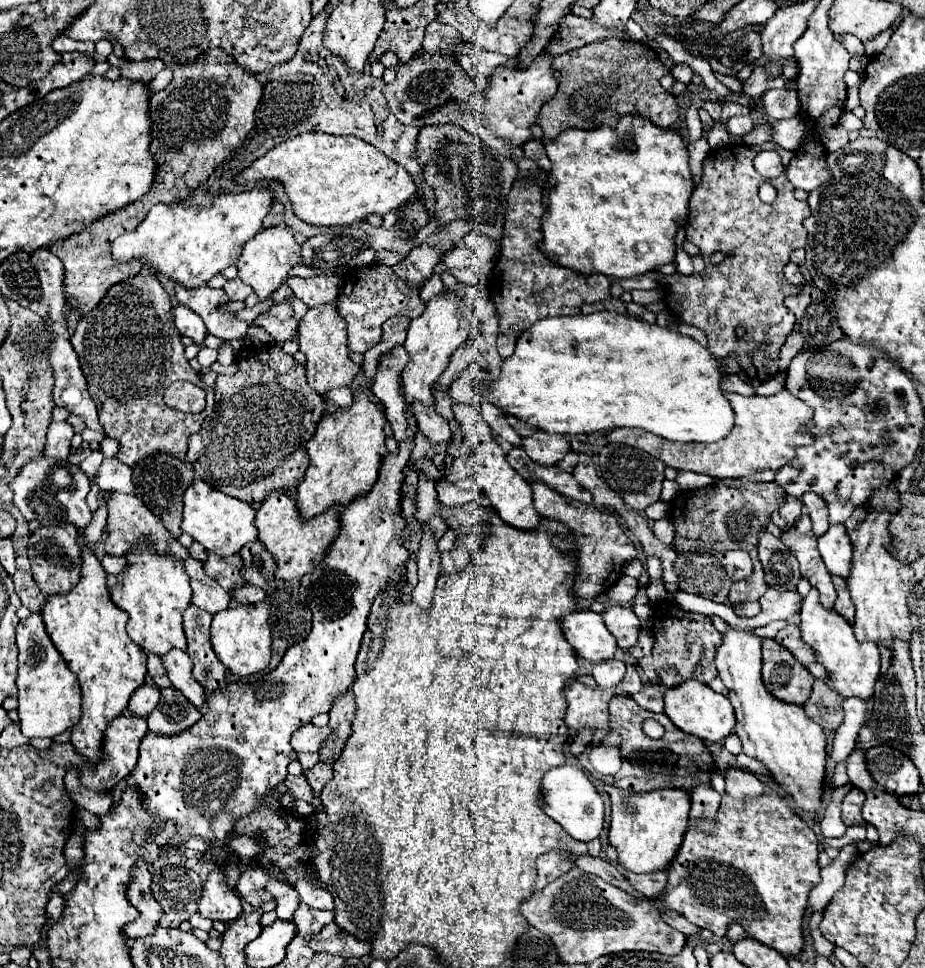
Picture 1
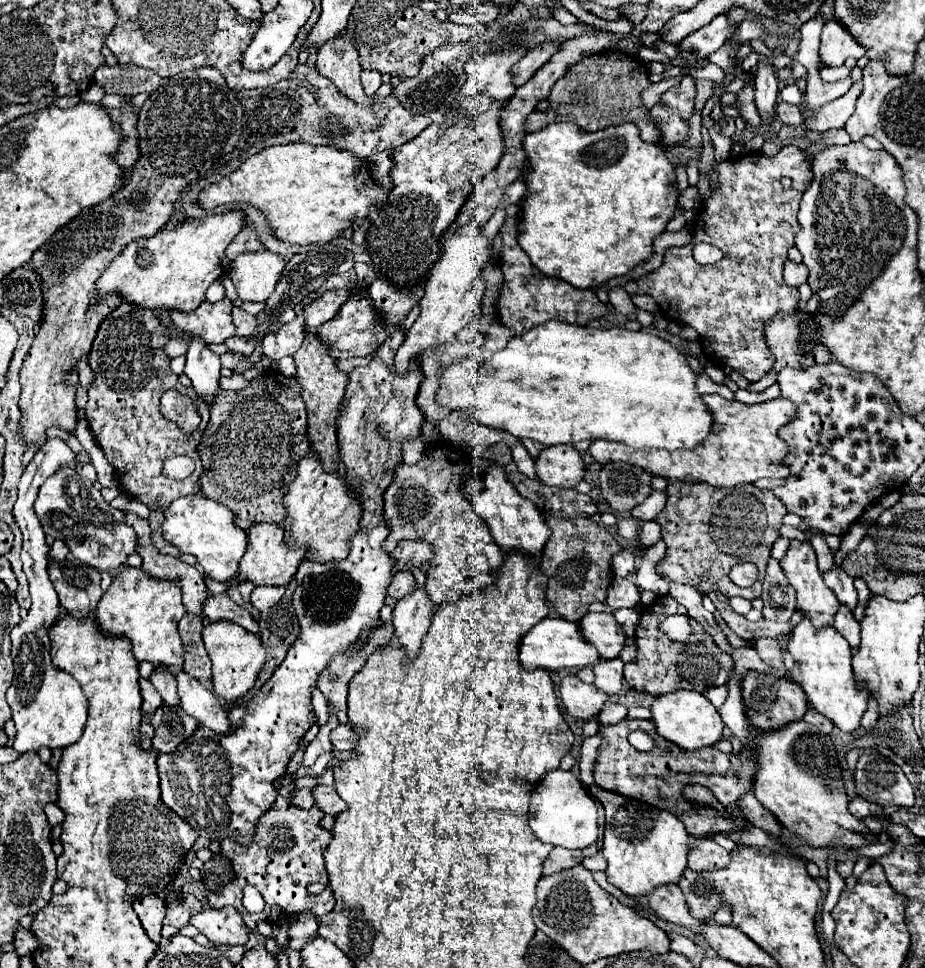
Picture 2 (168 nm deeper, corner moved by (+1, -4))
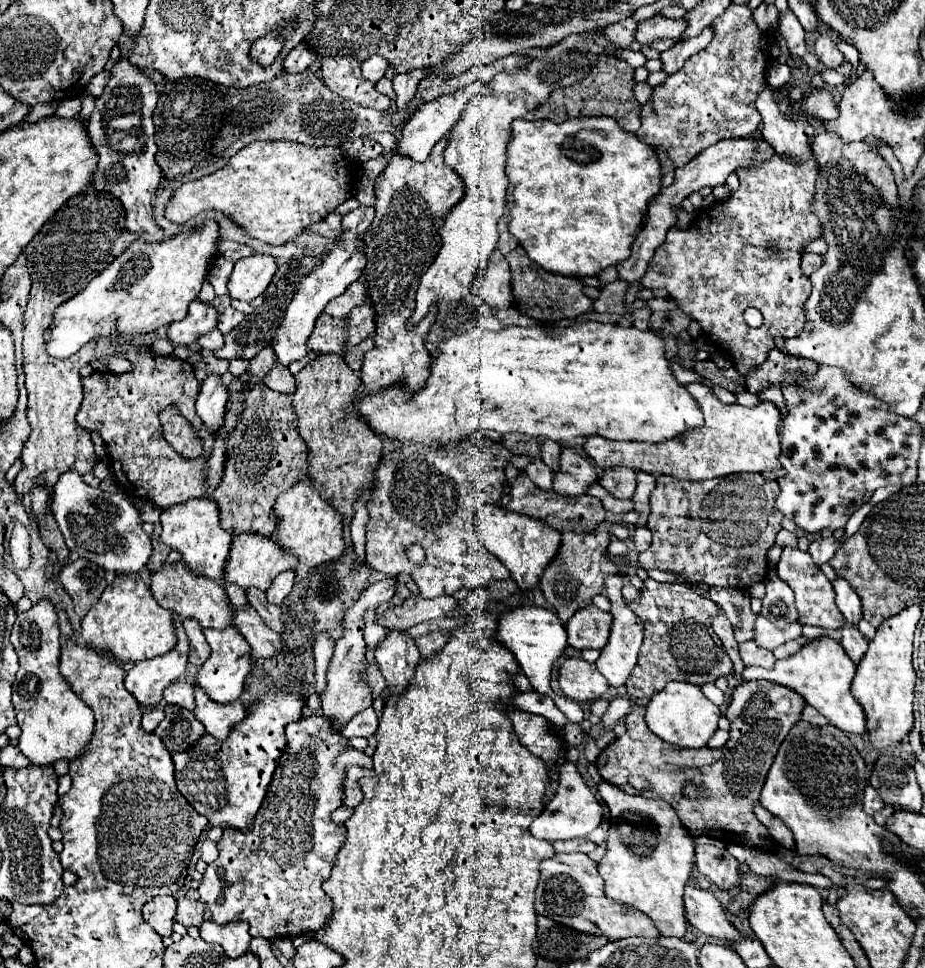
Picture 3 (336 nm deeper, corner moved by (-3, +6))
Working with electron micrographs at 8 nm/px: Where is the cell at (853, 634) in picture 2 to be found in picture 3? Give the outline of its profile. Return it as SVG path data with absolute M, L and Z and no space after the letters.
M843 624L841 634L843 634L843 638L841 638L843 650L857 664L865 656L865 652L867 652L867 640L859 632L859 628L857 626L851 626L851 624Z

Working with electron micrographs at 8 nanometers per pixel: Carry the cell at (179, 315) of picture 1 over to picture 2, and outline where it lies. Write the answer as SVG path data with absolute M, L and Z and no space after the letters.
M187 336L187 364L185 374L191 378L193 388L203 396L207 404L211 404L215 392L219 392L219 356L203 342L199 336Z

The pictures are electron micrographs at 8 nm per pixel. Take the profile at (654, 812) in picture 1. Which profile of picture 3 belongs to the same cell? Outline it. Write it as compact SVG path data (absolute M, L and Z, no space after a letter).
M599 782L599 794L605 800L605 804L611 810L611 828L609 828L609 838L607 838L607 854L599 862L599 874L605 880L605 896L609 900L621 902L625 908L633 908L649 916L659 930L661 936L677 936L683 938L687 934L687 918L685 918L685 906L683 906L683 888L691 876L693 864L691 860L695 858L693 850L693 836L683 830L675 810L667 802L653 802L645 800L643 810L643 820L635 824L635 812L639 810L639 802L635 802L635 796L631 798L629 794L623 794L617 786L611 786L607 782Z

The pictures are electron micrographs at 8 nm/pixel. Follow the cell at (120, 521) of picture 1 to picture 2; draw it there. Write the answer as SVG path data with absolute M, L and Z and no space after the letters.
M125 512L125 524L131 526L131 528L135 530L135 534L137 534L137 550L135 550L135 552L143 558L141 568L143 568L147 574L151 574L151 576L175 580L175 582L181 586L181 590L183 590L183 604L185 604L185 610L187 610L189 614L201 614L201 616L203 616L201 604L203 604L203 600L207 598L207 588L205 588L201 570L197 570L195 566L189 566L189 564L183 562L181 558L173 558L173 556L161 554L161 552L157 550L157 546L151 542L151 530L149 530L149 522L147 522L145 518L137 516L135 512Z

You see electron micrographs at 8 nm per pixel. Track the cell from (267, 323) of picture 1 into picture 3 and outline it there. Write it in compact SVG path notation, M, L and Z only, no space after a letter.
M225 308L223 312L219 312L219 318L217 318L217 328L223 332L223 334L227 334L233 326L239 326L239 322L245 318L245 314L243 312L239 312L239 310L235 310L235 308Z

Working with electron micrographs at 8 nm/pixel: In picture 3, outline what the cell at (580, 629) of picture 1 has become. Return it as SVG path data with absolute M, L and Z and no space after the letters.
M517 606L515 610L503 610L497 616L497 632L493 638L507 650L511 650L515 660L521 664L525 676L529 678L533 690L545 696L553 696L553 690L549 688L549 674L553 662L567 648L567 632L561 620L551 610L537 606Z

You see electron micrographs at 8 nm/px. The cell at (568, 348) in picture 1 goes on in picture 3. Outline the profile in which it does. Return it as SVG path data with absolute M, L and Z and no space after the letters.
M583 322L565 328L507 326L497 332L473 328L461 336L437 342L437 356L433 358L429 378L417 394L403 384L393 384L375 394L359 394L347 408L347 416L353 414L361 416L375 434L383 434L389 440L415 442L441 450L449 450L451 442L463 442L481 430L541 436L559 444L579 436L657 444L703 424L697 402L669 370L663 340L653 332L641 332L633 326L621 328L601 322Z

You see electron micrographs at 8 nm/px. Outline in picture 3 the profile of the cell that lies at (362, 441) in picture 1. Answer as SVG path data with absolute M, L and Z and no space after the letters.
M303 478L299 486L293 486L291 490L279 494L275 506L275 516L277 516L277 530L275 530L275 540L277 544L297 556L297 578L295 582L301 582L313 568L325 562L339 560L343 556L343 522L341 514L333 510L333 506L321 498L317 490L313 490L311 480Z

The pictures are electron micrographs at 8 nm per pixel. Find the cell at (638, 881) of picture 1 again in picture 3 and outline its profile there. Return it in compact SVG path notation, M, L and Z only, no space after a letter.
M685 886L685 910L687 910L689 924L707 936L717 936L727 944L743 936L727 920L723 906L709 890Z

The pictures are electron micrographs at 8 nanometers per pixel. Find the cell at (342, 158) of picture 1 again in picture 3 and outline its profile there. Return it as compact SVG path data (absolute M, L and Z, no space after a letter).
M287 140L253 142L241 148L235 156L231 156L229 162L215 174L181 184L173 192L171 200L167 202L165 218L173 224L185 224L193 216L207 212L207 210L223 212L247 236L275 246L275 244L285 244L293 240L309 224L319 222L327 214L331 214L341 202L345 202L345 196L353 194L353 182L355 182L355 166L339 148L331 148L331 146L307 148L307 146L299 146L297 142L287 142Z

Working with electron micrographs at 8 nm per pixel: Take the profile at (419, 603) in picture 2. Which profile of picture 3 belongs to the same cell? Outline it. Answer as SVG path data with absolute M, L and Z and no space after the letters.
M391 630L391 634L375 650L377 668L381 670L391 694L403 694L407 690L419 660L421 654L415 646L415 640L399 630Z

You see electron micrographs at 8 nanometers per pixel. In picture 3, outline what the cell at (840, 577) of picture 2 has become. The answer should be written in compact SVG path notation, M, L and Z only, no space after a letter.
M837 578L833 582L835 594L837 594L837 606L843 612L845 620L851 624L859 624L861 616L861 602L859 596L855 594L855 590L851 590L851 586L847 582L843 582L843 578Z

